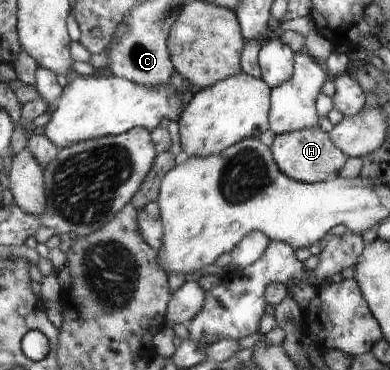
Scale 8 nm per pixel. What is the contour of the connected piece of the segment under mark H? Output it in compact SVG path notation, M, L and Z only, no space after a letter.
M321 126L276 135L270 150L274 152L274 162L277 162L281 171L291 179L305 183L332 180L333 176L339 176L340 170L349 158L338 146L334 146L328 132Z

